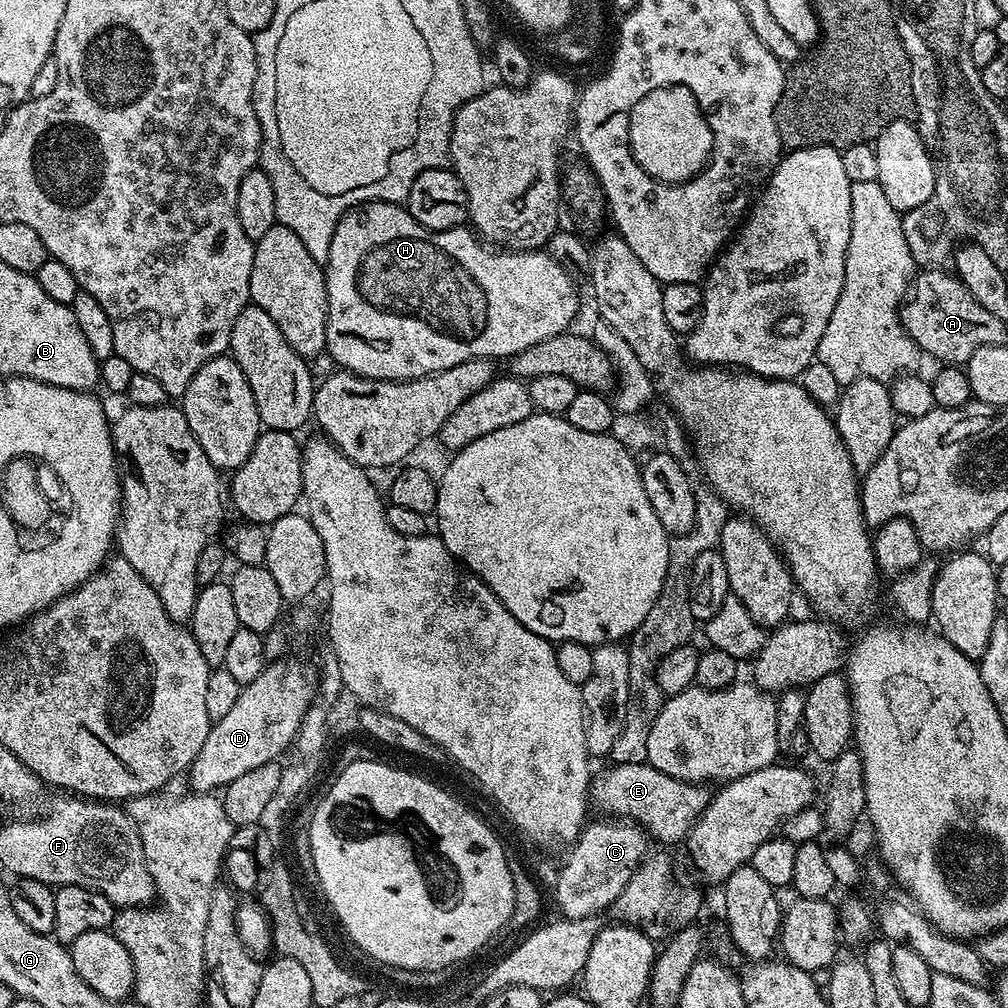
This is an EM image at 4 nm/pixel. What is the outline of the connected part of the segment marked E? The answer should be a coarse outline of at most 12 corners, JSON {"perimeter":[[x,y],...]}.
{"perimeter":[[650,763],[612,764],[590,804],[654,841],[676,844],[706,810],[709,789]]}

